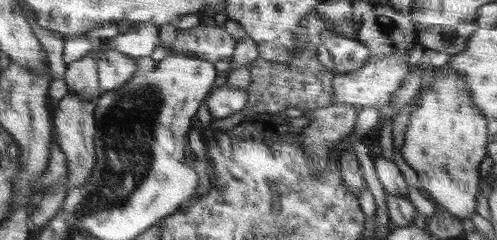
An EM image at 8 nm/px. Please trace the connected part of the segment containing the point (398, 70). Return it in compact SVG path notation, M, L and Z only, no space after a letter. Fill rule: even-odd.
M404 51L402 56L372 56L358 70L346 74L332 73L331 97L333 102L360 107L376 106L386 109L391 100L391 95L400 88L401 83L407 76L406 61L410 54L410 51Z

